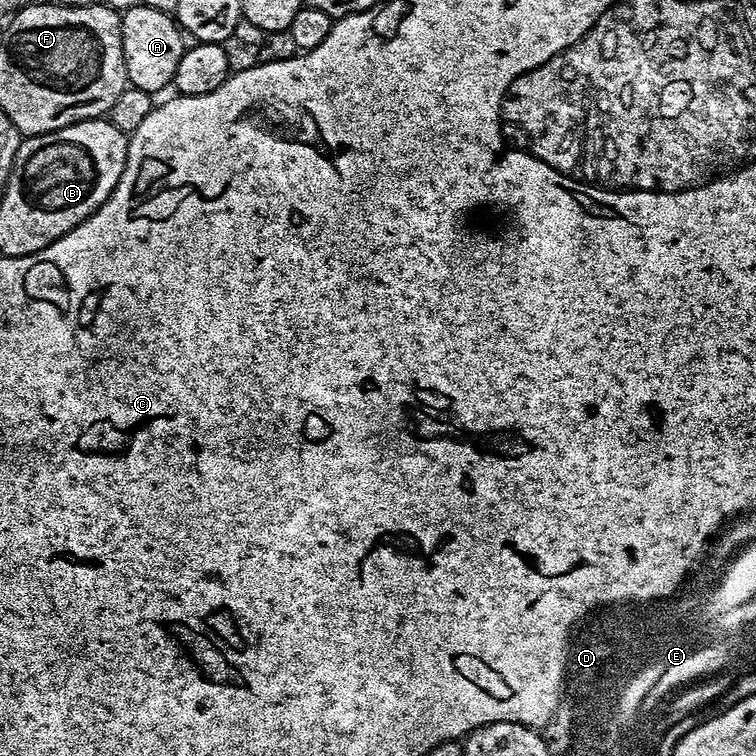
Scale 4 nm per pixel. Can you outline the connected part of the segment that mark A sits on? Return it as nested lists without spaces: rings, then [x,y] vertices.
[[[142,2],[136,3],[133,8],[123,9],[120,18],[122,50],[131,87],[159,94],[164,87],[172,84],[174,74],[178,70],[178,62],[182,62],[185,50],[179,37],[180,28],[169,13],[154,10]]]

